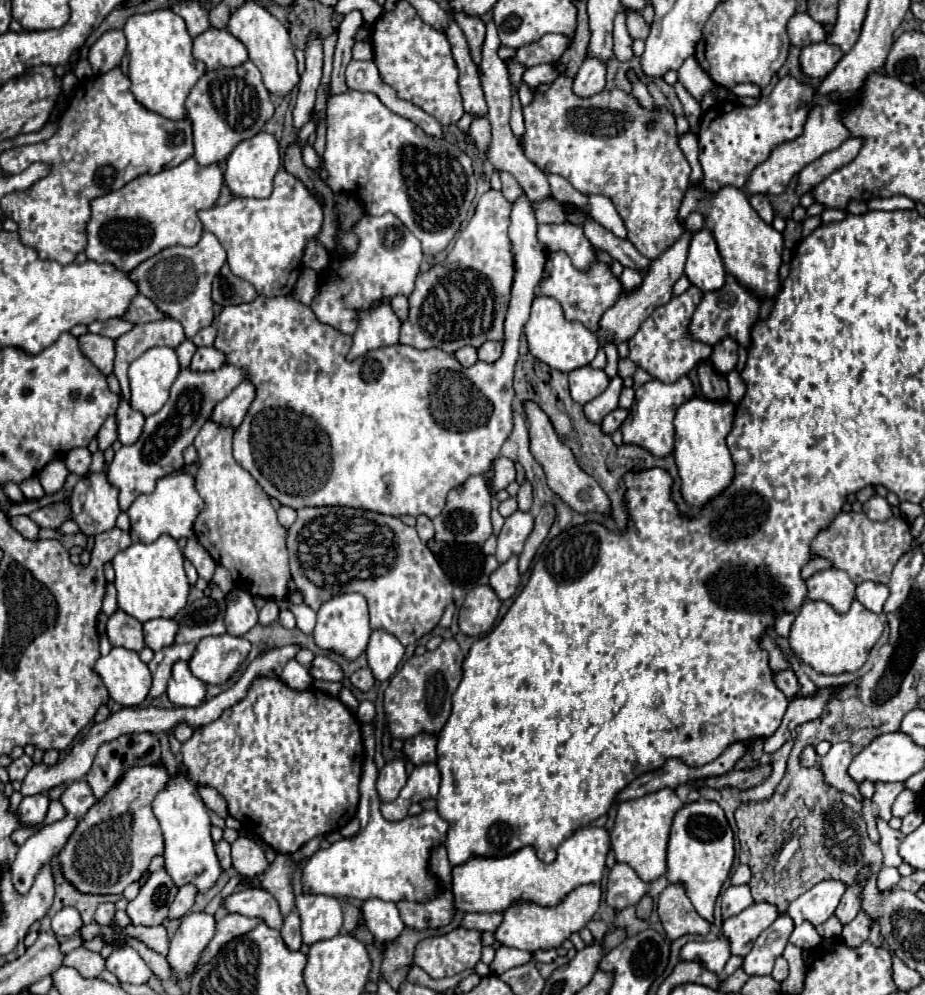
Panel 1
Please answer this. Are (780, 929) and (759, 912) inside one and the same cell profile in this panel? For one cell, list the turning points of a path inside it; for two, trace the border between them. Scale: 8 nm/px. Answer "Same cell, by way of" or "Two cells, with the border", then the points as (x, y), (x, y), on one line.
Two cells, with the border (744, 958), (752, 950), (760, 933), (772, 925), (778, 919), (779, 914)

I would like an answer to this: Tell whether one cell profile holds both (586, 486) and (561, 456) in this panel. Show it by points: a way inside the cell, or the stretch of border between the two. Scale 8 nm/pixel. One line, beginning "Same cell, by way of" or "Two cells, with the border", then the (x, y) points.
Same cell, by way of (573, 484)

